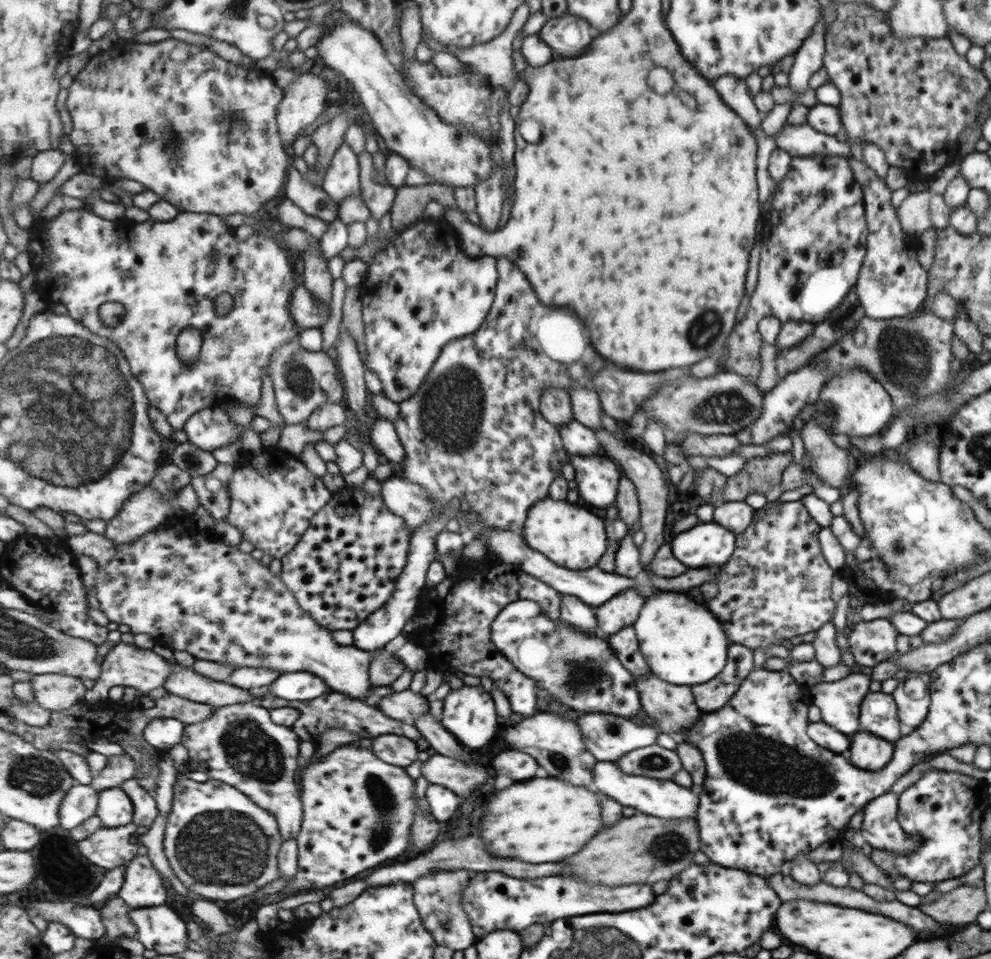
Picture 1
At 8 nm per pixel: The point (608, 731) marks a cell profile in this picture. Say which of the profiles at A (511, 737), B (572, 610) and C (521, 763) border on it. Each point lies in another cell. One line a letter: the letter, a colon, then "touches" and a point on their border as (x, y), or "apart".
A: touches (586, 742)
B: apart
C: apart

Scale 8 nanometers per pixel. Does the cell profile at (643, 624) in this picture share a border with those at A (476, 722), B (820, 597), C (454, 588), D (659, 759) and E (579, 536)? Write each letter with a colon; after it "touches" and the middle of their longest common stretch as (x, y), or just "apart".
A: apart
B: touches (726, 636)
C: apart
D: apart
E: apart

